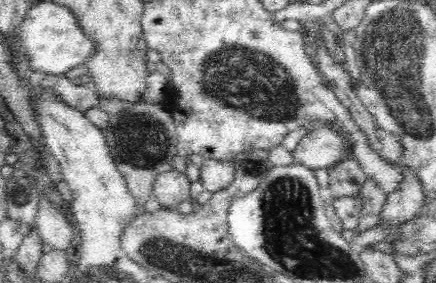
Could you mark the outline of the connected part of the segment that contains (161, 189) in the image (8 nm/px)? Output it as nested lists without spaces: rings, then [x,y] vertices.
[[[174,169],[160,173],[153,185],[153,196],[162,208],[178,208],[193,197],[196,187],[188,180],[184,172]]]

